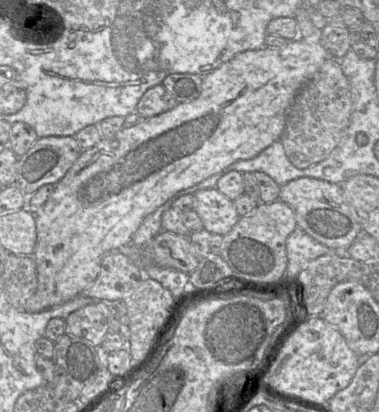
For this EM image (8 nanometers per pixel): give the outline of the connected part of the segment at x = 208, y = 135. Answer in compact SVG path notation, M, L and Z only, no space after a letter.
M301 39L290 40L281 48L263 47L261 49L243 51L233 56L217 69L205 74L202 92L196 100L178 104L172 110L149 119L141 120L132 127L124 127L113 137L101 139L94 147L83 150L72 167L55 185L53 193L43 207L35 214L37 238L32 257L36 263L37 287L34 294L24 303L24 311L39 313L81 295L82 291L97 278L102 258L107 253L132 243L133 235L142 222L157 208L174 200L178 192L191 188L208 177L222 172L237 161L256 157L272 143L278 141L284 131L288 110L297 94L315 76L323 63L330 58L331 56L328 51L319 42L305 42Z

